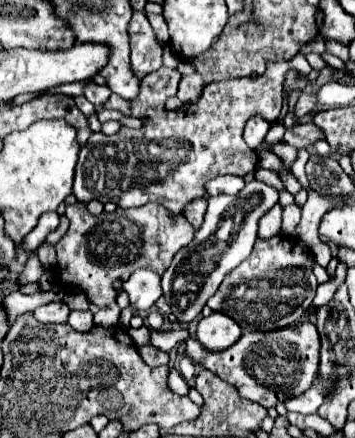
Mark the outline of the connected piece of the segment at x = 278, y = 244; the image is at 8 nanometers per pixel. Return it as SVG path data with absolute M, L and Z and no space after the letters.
M276 235L268 241L256 241L252 255L224 277L218 293L208 299L208 307L236 317L244 329L280 329L296 323L306 313L312 305L316 285L308 247L286 239L286 235Z

